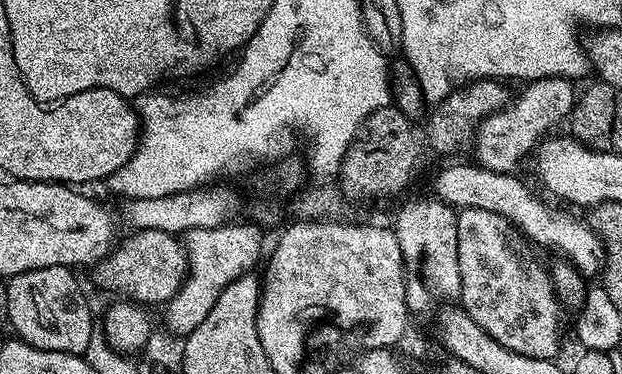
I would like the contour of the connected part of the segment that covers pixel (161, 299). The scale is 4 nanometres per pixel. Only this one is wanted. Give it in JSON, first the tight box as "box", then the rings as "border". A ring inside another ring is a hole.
{"box":[92,230,187,306],"border":[[[137,230],[129,238],[122,240],[110,252],[105,259],[99,261],[92,269],[96,284],[117,294],[129,294],[130,299],[145,306],[151,304],[165,304],[175,296],[177,290],[183,284],[187,276],[187,251],[182,241],[174,234],[159,230]]]}

